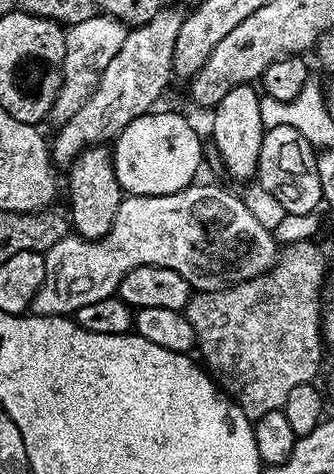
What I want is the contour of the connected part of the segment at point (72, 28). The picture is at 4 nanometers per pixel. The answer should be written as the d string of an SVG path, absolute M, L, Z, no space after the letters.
M108 16L87 18L86 21L71 24L65 30L66 53L63 57L63 83L50 113L51 120L55 120L55 124L65 123L86 105L86 101L93 96L94 89L97 88L106 66L110 65L111 58L121 49L127 32L125 24L119 19Z

